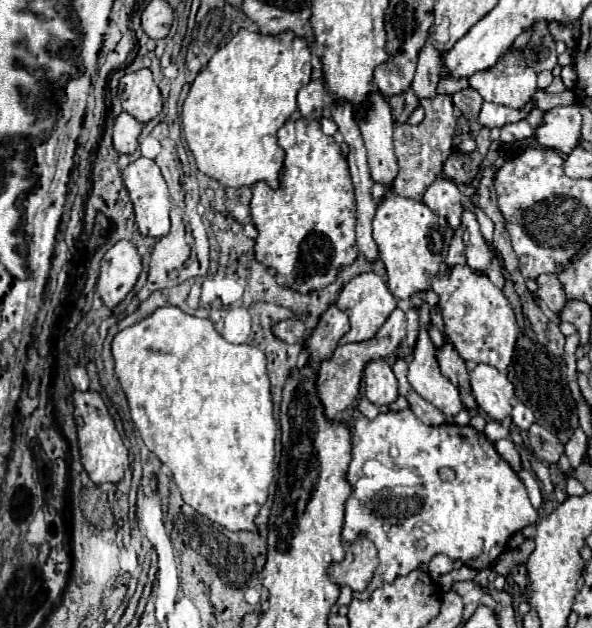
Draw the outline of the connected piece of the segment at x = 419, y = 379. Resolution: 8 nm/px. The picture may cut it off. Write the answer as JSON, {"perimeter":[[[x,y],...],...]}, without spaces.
{"perimeter":[[[424,302],[422,308],[420,308],[420,336],[418,336],[418,342],[416,342],[416,348],[414,348],[414,360],[410,362],[407,379],[408,382],[412,384],[412,388],[414,388],[424,400],[428,400],[430,404],[434,404],[442,414],[446,414],[446,416],[456,416],[456,414],[464,408],[464,404],[462,404],[462,400],[460,400],[460,396],[458,396],[458,388],[456,388],[448,378],[444,378],[444,376],[440,374],[440,368],[438,368],[438,362],[436,362],[436,348],[434,348],[434,344],[430,342],[428,332],[426,332],[428,324],[430,324],[430,308],[428,308],[428,304]]]}

